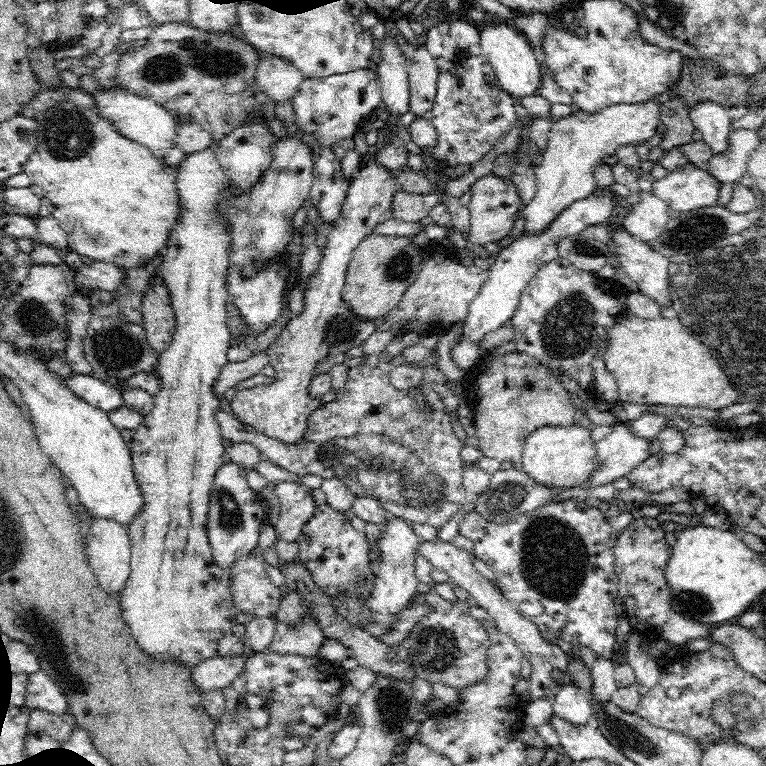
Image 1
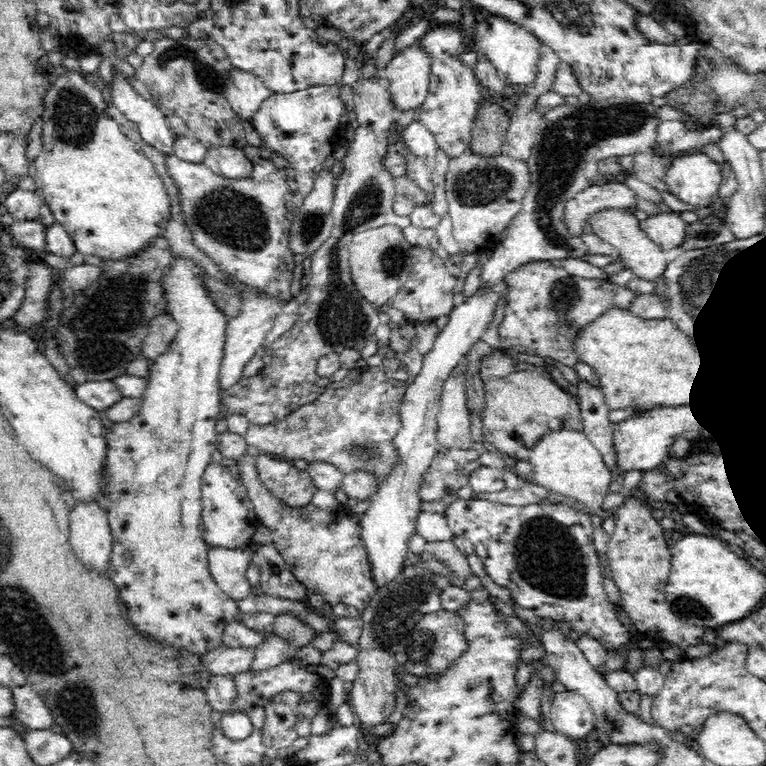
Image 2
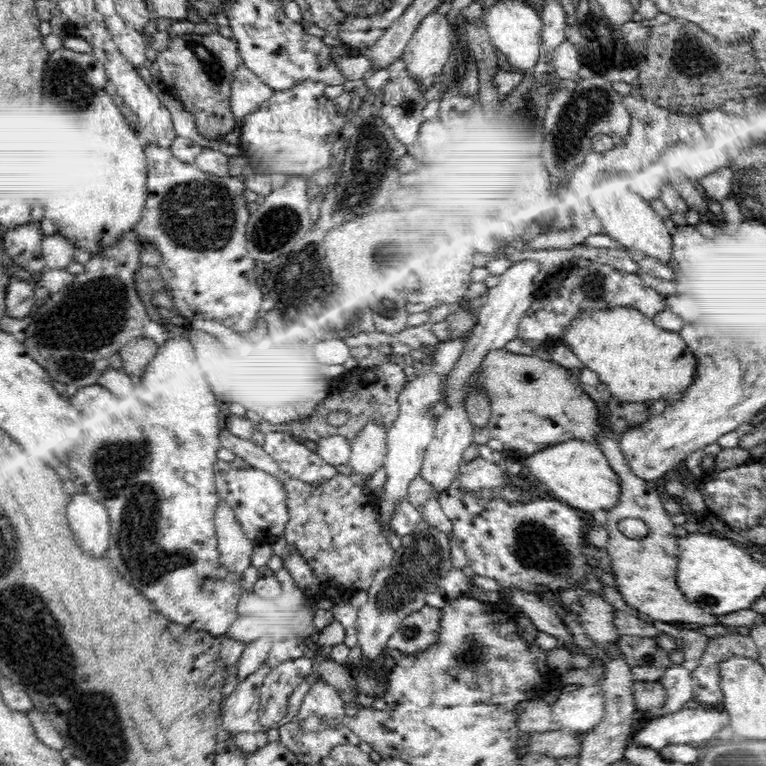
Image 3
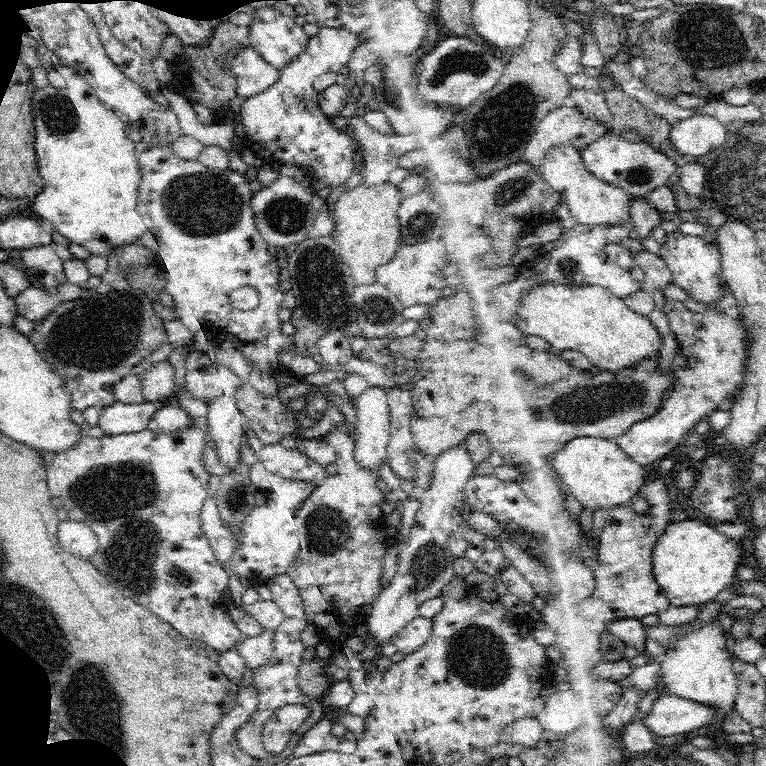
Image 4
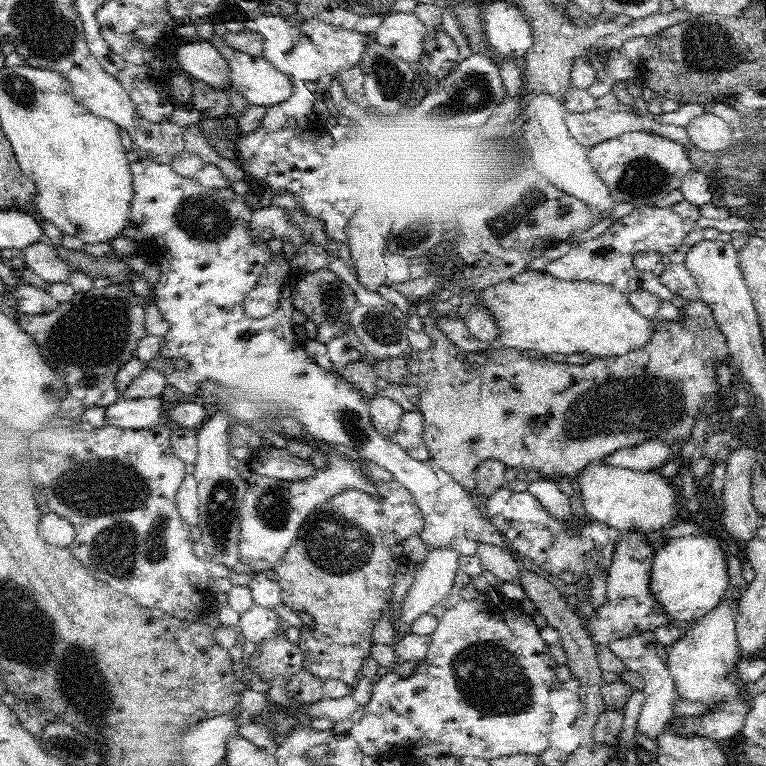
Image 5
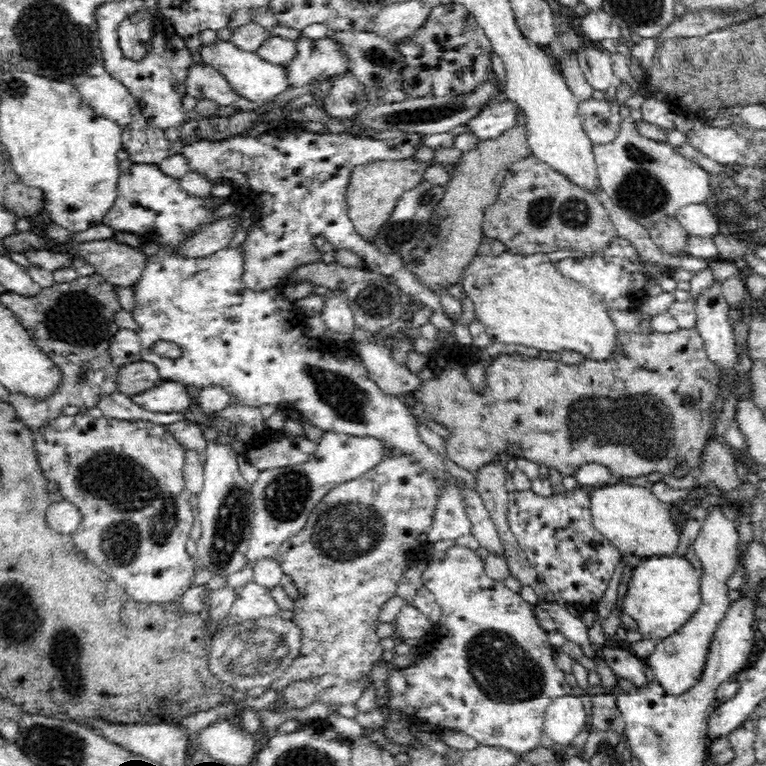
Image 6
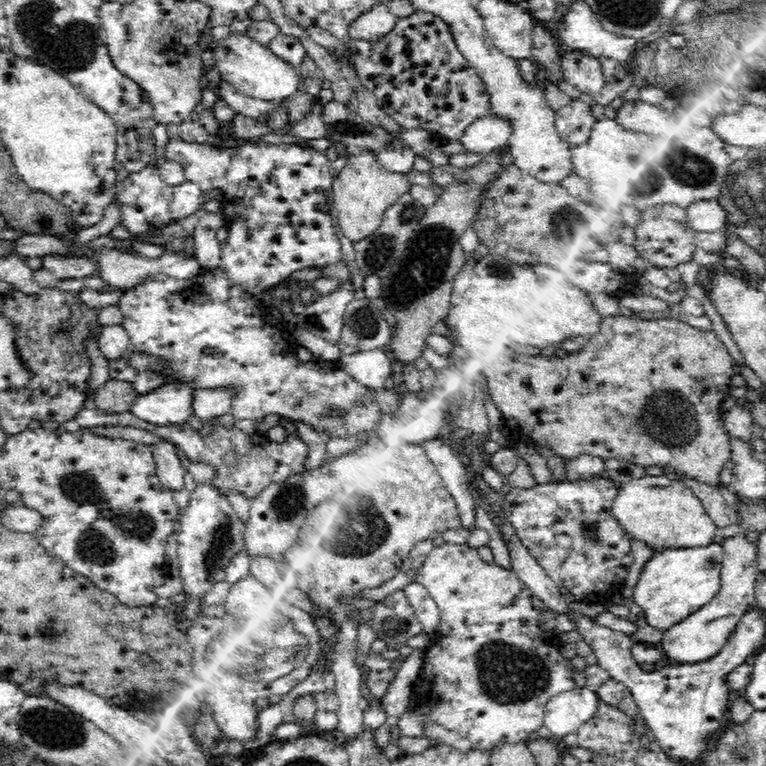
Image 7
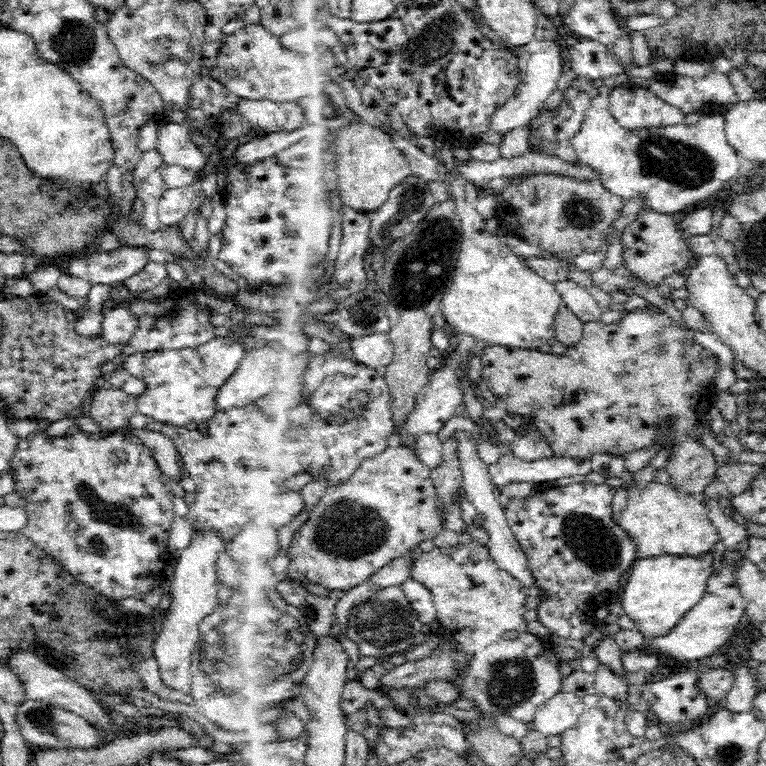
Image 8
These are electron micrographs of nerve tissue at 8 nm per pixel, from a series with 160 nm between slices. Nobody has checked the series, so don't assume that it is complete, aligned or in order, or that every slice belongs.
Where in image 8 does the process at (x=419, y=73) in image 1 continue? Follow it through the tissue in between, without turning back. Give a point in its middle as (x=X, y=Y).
(x=371, y=5)

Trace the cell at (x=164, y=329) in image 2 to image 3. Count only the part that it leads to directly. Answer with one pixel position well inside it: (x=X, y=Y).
(x=136, y=355)

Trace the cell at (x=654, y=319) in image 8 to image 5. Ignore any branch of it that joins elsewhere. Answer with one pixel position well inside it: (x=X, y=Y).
(x=554, y=421)

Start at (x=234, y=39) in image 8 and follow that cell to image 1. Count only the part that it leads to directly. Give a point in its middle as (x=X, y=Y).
(x=277, y=78)

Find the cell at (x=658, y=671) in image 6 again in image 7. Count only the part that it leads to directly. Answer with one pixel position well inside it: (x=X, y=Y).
(x=703, y=634)

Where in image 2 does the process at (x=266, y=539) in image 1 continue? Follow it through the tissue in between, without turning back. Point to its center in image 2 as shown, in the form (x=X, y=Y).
(x=229, y=569)

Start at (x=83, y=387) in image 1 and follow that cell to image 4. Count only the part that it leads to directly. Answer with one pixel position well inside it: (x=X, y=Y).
(x=119, y=420)

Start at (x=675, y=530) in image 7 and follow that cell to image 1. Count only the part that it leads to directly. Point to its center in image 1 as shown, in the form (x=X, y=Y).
(x=559, y=458)

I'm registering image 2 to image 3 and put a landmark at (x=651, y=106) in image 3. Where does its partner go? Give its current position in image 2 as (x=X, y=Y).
(x=670, y=124)

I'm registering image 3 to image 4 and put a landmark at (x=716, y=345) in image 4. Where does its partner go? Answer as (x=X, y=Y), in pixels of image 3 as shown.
(x=730, y=368)

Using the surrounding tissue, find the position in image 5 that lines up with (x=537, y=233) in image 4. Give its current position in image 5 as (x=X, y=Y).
(x=543, y=244)

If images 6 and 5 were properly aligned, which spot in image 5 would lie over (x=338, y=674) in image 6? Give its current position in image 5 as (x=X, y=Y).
(x=343, y=687)

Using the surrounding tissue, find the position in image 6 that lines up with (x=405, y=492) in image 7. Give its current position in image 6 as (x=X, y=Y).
(x=412, y=494)

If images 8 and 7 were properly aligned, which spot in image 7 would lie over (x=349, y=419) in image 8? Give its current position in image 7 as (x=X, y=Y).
(x=344, y=431)

